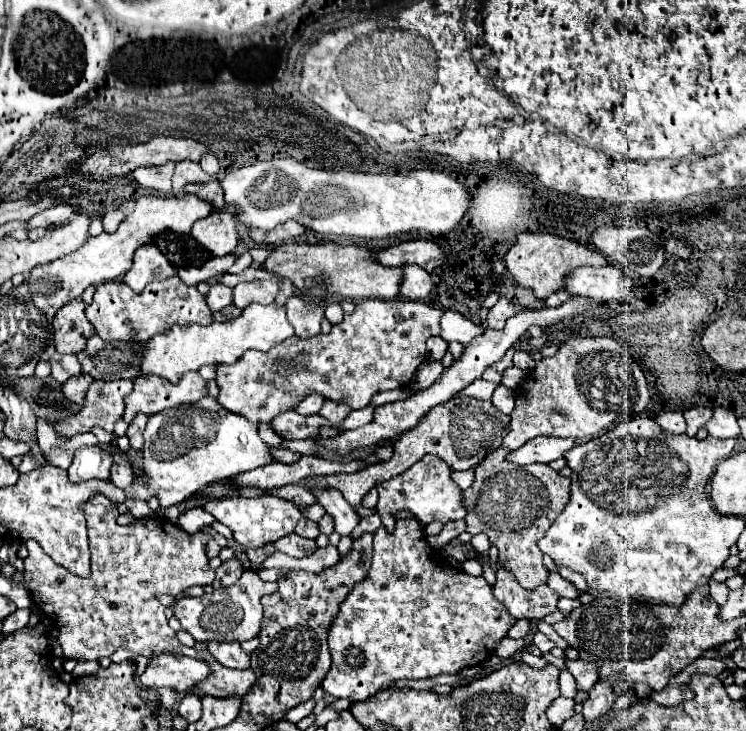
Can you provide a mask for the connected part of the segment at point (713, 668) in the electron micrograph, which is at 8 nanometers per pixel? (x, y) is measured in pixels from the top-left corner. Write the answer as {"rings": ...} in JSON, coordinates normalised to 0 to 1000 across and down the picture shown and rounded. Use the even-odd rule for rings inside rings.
{"rings":[[[936,899],[928,910],[922,910],[928,921],[946,921],[946,923],[962,923],[973,915],[973,907],[962,899]]]}

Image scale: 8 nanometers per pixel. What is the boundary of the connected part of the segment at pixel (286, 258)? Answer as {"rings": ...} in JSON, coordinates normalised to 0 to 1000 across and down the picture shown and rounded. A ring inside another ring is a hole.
{"rings":[[[383,332],[365,341],[362,352],[354,360],[354,368],[367,371],[383,382],[389,382],[399,398],[408,398],[408,382],[424,379],[429,373],[442,376],[442,401],[456,406],[466,406],[472,412],[485,409],[534,409],[536,390],[542,382],[539,365],[515,365],[496,341],[480,335],[453,335],[453,332],[426,332],[426,335],[402,335]]]}

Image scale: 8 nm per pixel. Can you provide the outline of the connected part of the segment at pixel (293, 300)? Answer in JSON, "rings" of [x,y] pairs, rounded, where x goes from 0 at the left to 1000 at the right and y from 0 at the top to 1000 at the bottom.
{"rings":[[[389,406],[383,412],[383,417],[386,417],[386,425],[383,425],[386,439],[402,464],[413,464],[413,461],[421,461],[429,456],[429,439],[434,434],[432,420],[426,420],[426,417],[416,420],[402,406]]]}

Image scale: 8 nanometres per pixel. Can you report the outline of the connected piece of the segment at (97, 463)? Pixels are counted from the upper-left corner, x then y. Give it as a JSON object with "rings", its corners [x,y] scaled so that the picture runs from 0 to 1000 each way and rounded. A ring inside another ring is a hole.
{"rings":[[[131,609],[107,611],[99,620],[99,631],[91,639],[91,653],[99,661],[121,655],[147,655],[147,642],[153,636],[153,628],[137,617]]]}

